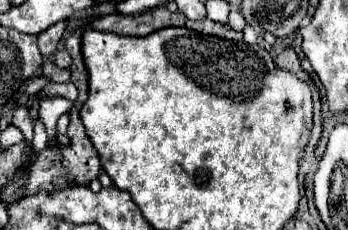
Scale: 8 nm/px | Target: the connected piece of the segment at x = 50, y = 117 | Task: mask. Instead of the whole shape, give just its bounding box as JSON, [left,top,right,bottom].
[39,98,73,138]

